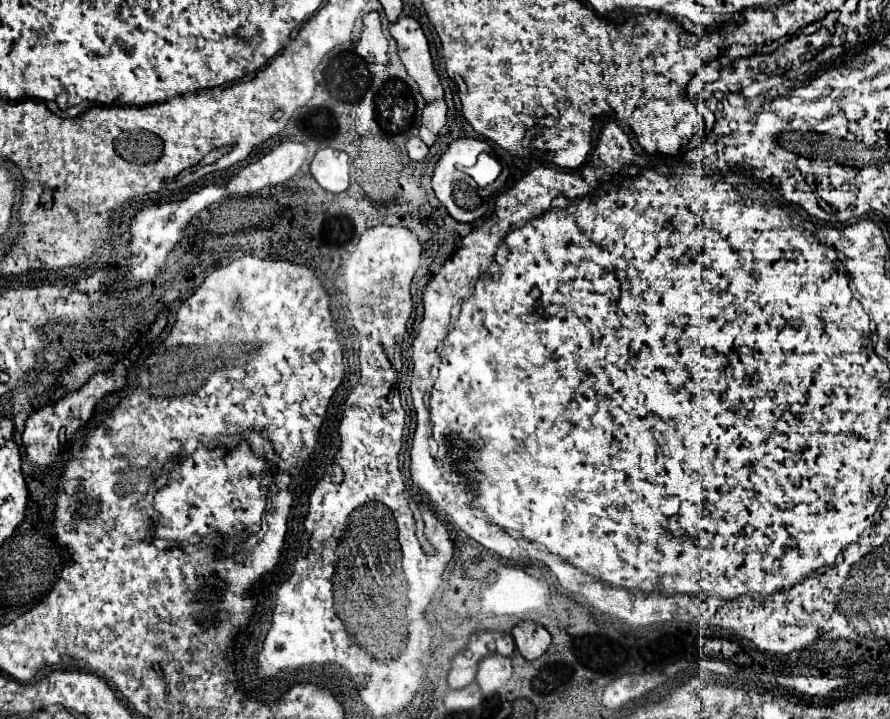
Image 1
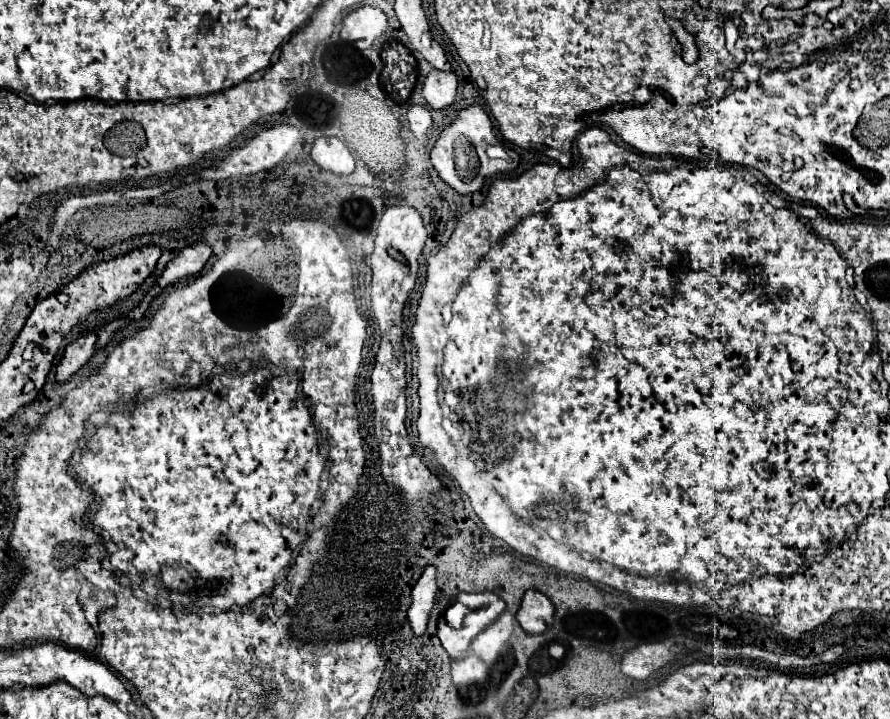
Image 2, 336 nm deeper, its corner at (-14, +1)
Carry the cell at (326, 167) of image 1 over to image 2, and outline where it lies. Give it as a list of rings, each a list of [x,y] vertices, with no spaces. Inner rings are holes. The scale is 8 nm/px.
[[[317,137],[311,147],[311,159],[319,167],[333,171],[337,175],[353,173],[353,169],[357,167],[355,157],[359,155],[349,151],[347,145],[337,137]]]

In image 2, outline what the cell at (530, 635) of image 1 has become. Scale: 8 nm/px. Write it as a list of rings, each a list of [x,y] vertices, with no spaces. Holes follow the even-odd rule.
[[[529,589],[523,595],[521,607],[517,611],[517,621],[527,633],[543,633],[553,623],[553,603],[547,595]]]

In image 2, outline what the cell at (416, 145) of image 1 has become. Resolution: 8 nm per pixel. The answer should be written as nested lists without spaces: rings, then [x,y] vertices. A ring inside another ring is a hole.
[[[411,105],[407,111],[407,119],[409,119],[409,129],[413,131],[415,137],[421,137],[427,133],[427,129],[431,127],[431,113],[427,107],[421,105]]]

